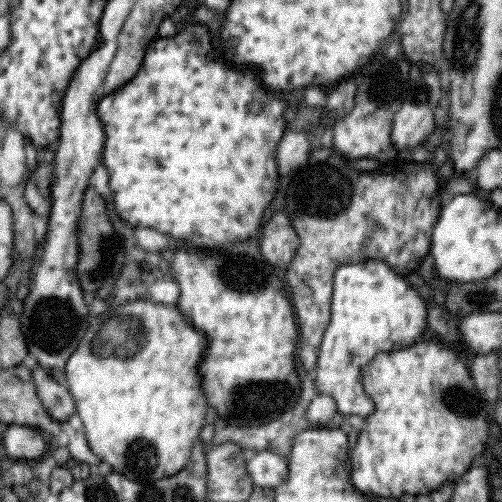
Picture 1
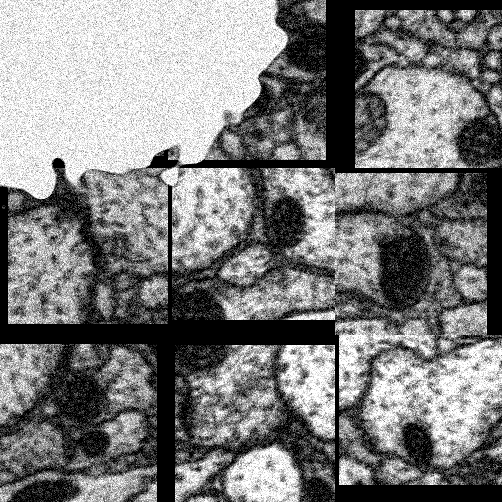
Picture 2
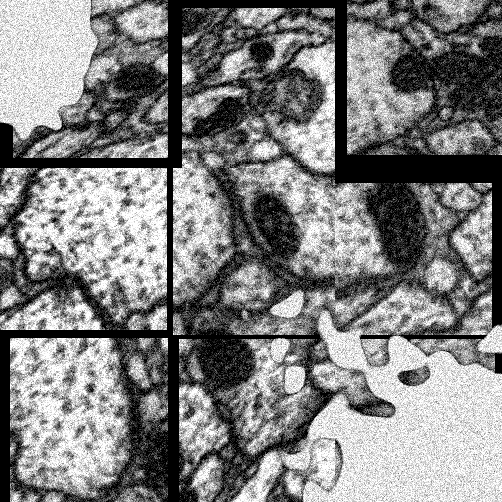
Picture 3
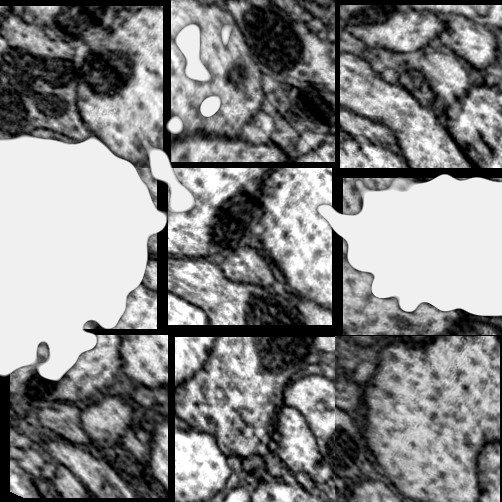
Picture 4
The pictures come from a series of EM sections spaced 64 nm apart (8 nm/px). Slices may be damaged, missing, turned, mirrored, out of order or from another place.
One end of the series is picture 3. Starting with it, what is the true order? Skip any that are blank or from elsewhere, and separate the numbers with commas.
3, 2, 1, 4

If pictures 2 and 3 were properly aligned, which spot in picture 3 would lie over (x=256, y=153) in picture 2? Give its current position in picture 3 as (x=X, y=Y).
(x=237, y=155)

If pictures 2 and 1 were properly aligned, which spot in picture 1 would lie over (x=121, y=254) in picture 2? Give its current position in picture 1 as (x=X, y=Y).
(x=264, y=111)

